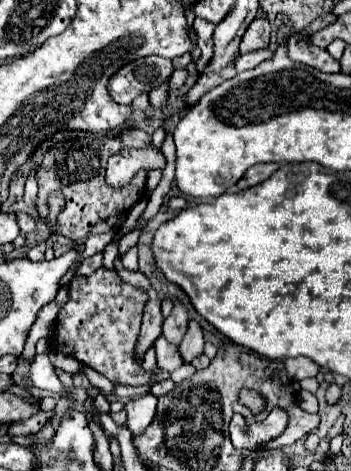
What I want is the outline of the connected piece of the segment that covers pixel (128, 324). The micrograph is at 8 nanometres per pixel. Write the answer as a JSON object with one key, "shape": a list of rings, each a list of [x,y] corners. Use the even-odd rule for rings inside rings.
{"shape":[[[99,268],[91,276],[73,278],[69,302],[59,310],[55,322],[51,348],[91,366],[111,382],[129,386],[149,384],[159,368],[155,366],[153,372],[145,372],[143,360],[135,354],[145,302],[145,290],[133,288],[131,284],[123,282],[117,272]]]}

